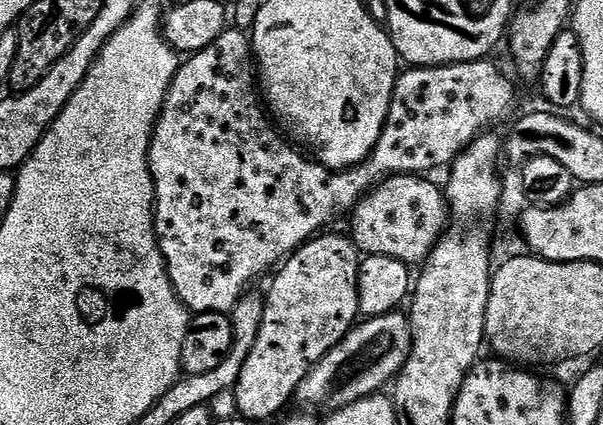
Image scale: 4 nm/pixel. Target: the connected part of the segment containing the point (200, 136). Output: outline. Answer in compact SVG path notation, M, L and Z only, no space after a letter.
M229 27L209 47L205 47L200 53L190 54L180 64L175 72L174 79L167 92L167 98L163 100L163 109L159 113L159 120L155 123L155 131L151 135L151 150L147 153L147 160L151 162L151 178L155 184L155 237L159 241L159 250L167 264L167 274L173 283L173 291L181 299L181 303L192 314L197 313L226 313L230 314L235 304L240 301L244 293L266 269L274 270L284 259L290 257L295 250L301 248L316 235L322 234L327 224L334 217L350 214L358 205L362 197L366 197L376 185L387 180L388 177L400 177L403 173L416 175L430 174L430 169L439 169L450 166L451 162L485 132L492 128L494 121L499 121L510 111L515 101L515 85L507 78L507 73L495 62L495 59L481 61L466 61L456 65L424 65L422 67L407 67L400 72L395 80L393 99L389 107L389 115L385 127L381 131L381 139L377 139L375 149L359 165L351 169L332 171L320 165L314 159L302 157L300 150L276 126L272 118L265 112L261 104L258 92L251 90L253 85L253 50L250 36L239 28Z

